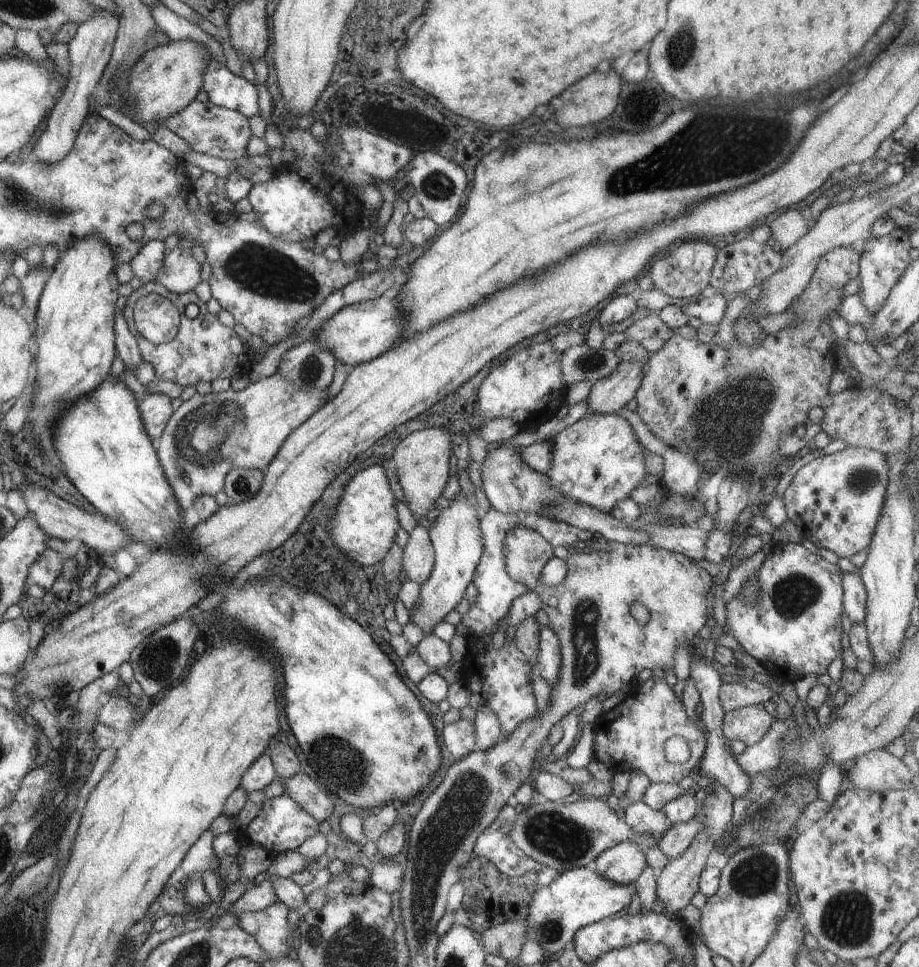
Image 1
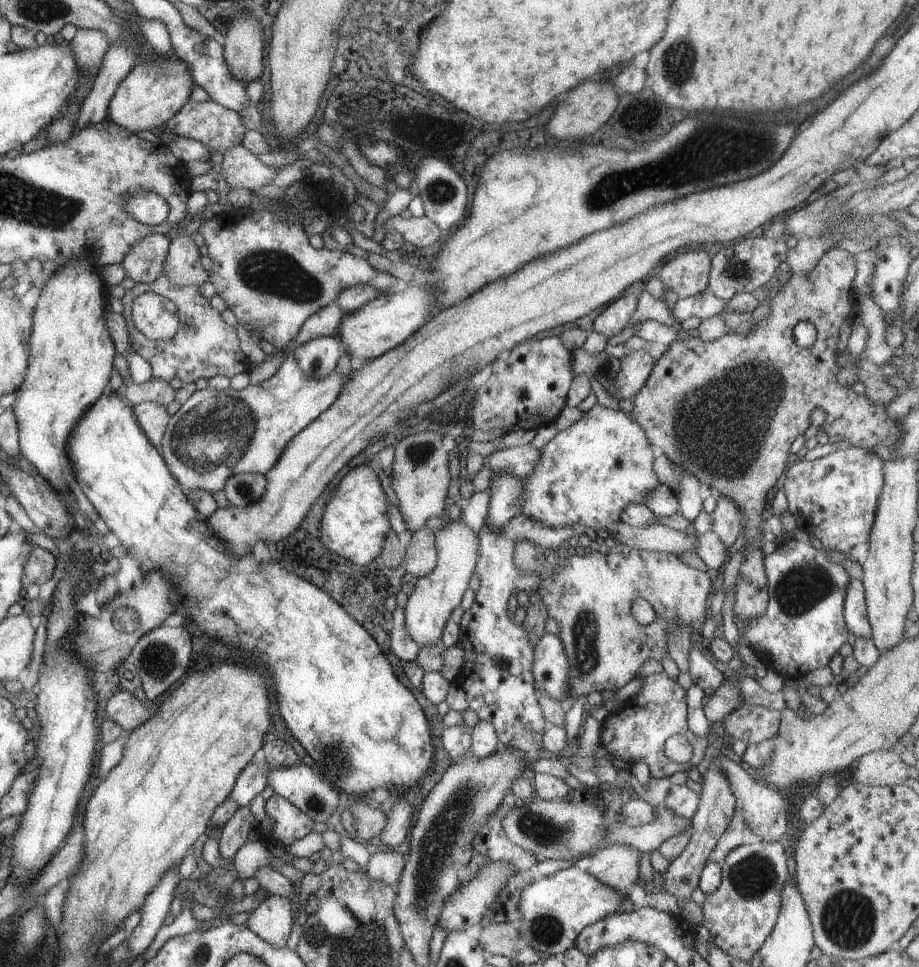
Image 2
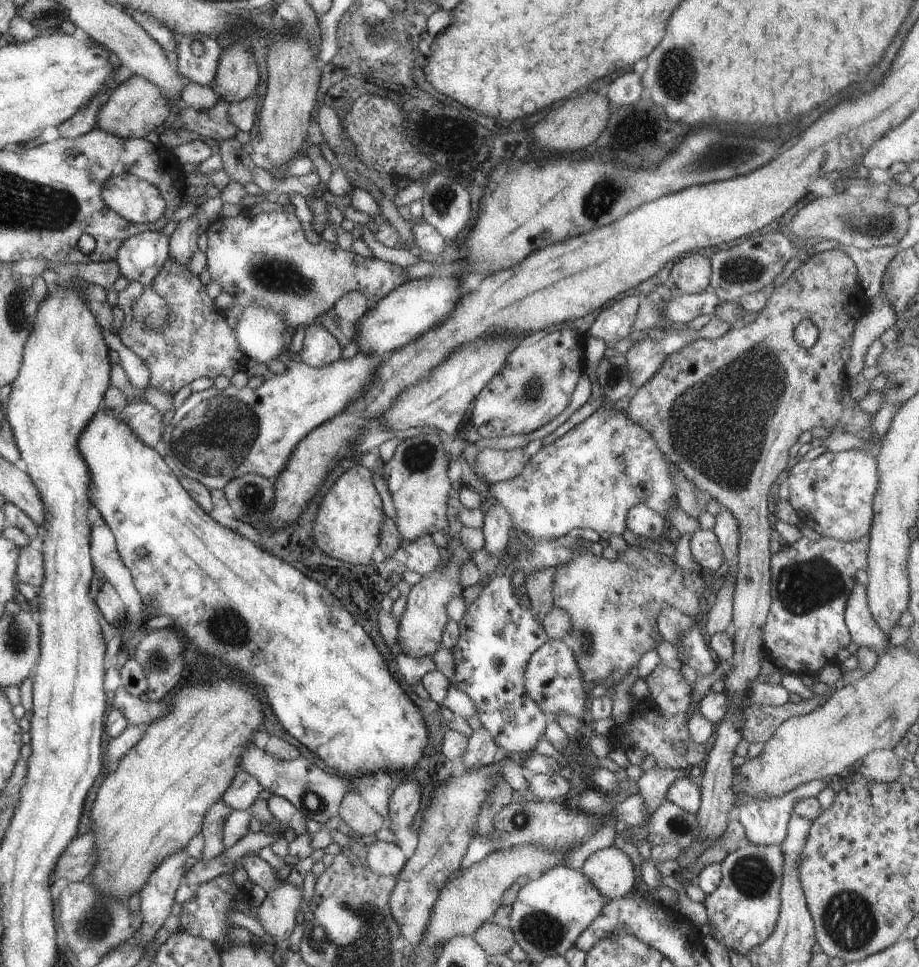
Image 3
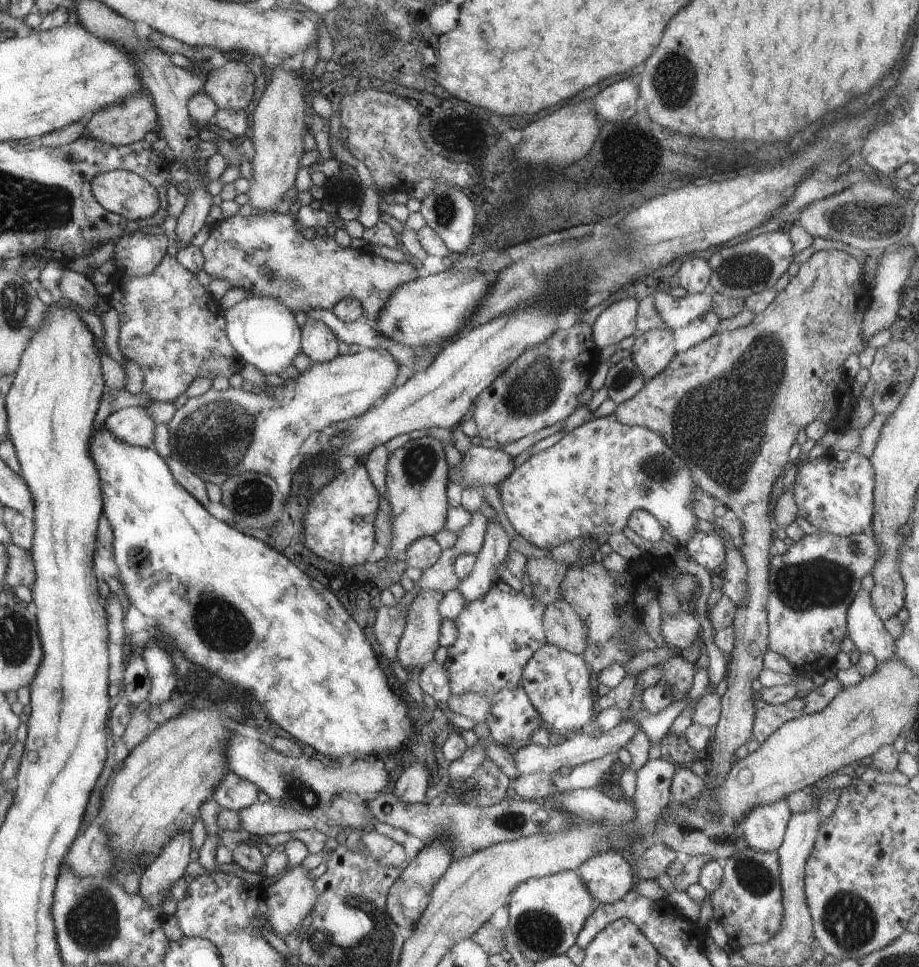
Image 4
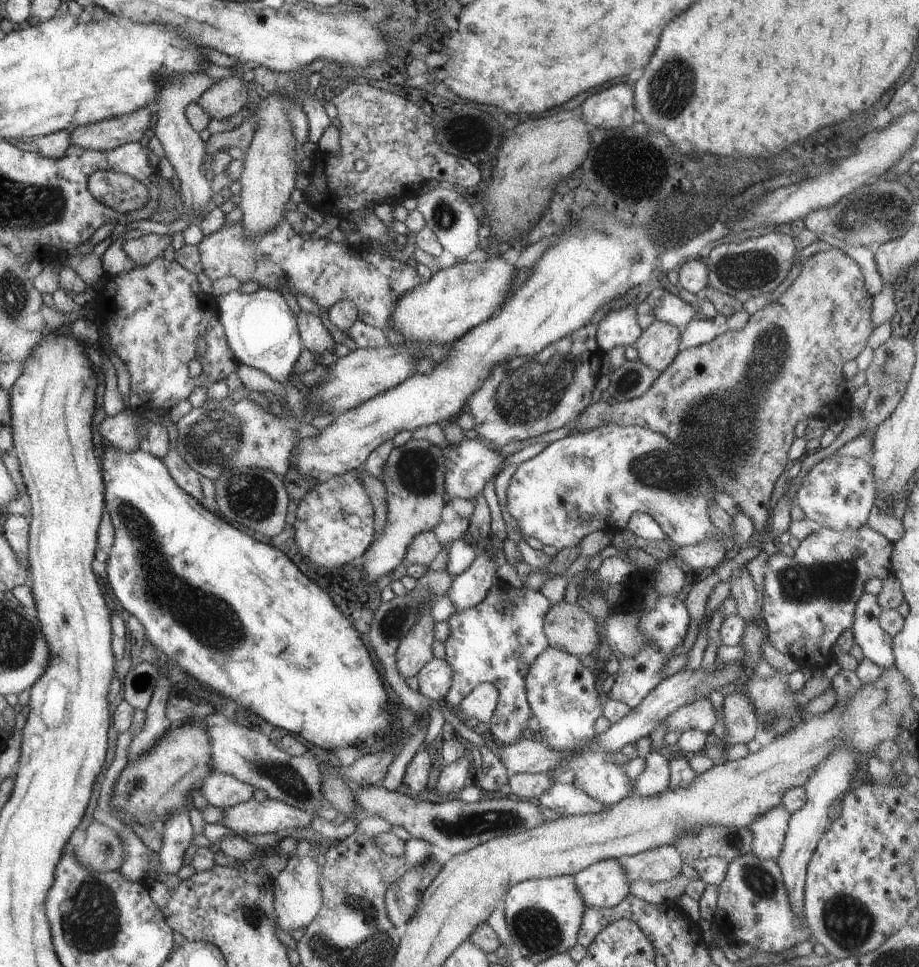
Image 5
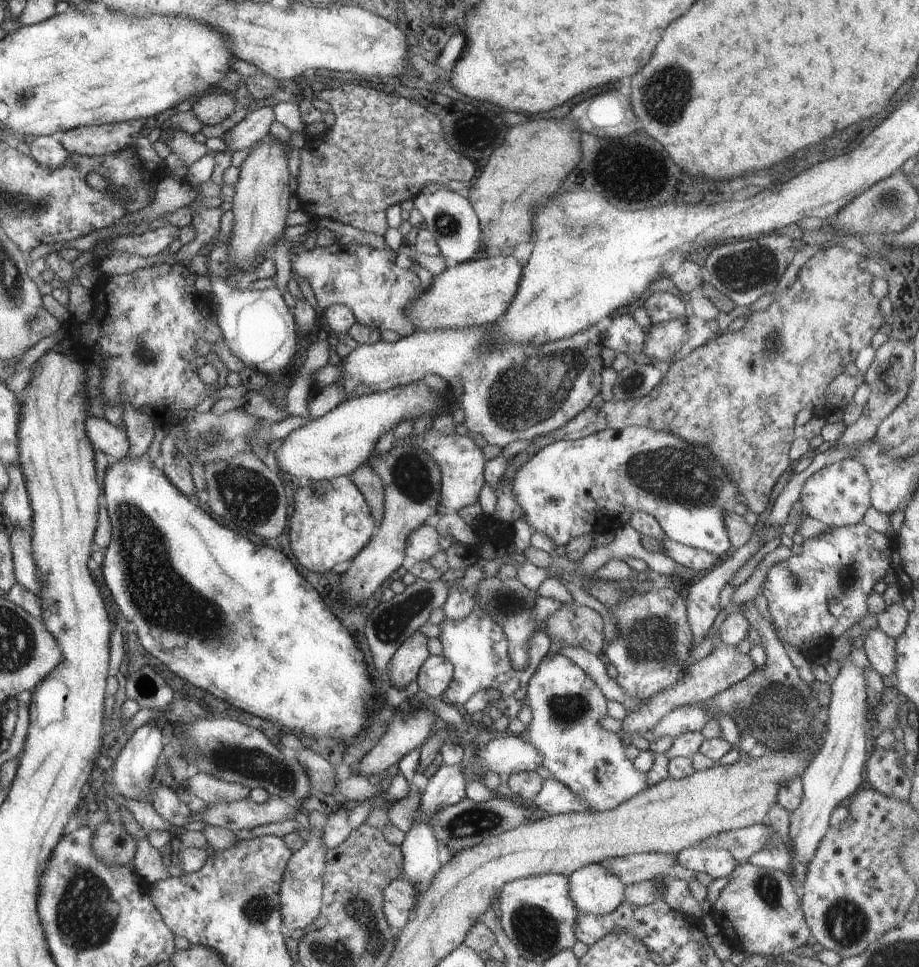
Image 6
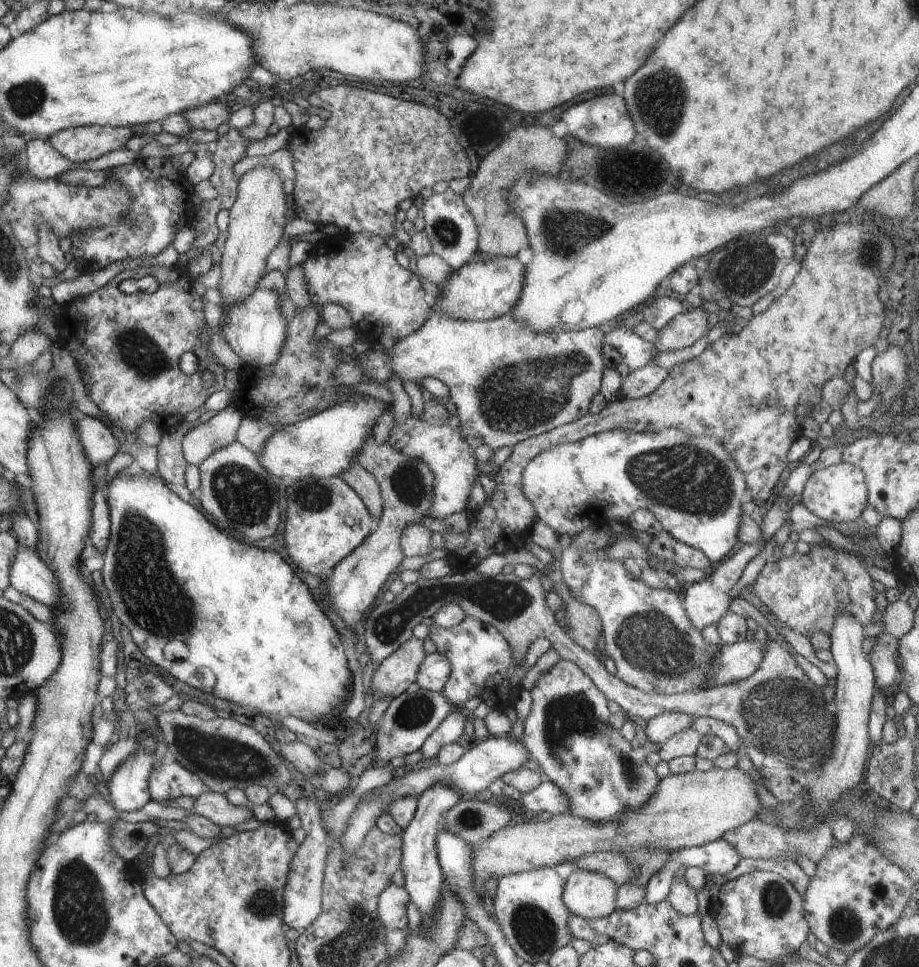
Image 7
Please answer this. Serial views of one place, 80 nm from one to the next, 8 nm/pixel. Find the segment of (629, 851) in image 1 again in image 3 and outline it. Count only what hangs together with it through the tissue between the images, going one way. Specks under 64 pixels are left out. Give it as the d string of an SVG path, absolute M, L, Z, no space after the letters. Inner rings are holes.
M605 847L590 854L579 868L590 882L612 900L633 891L636 872L632 860L618 847Z

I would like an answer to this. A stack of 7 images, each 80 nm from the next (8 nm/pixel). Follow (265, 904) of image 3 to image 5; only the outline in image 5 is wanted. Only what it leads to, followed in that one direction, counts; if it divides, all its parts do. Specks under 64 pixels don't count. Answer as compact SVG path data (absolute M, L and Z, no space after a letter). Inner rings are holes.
M294 854L288 859L286 866L282 869L282 872L277 874L277 877L273 880L273 893L276 897L273 900L275 919L277 920L279 928L284 932L292 932L296 928L307 927L311 920L314 920L315 916L318 916L318 912L322 908L322 891L319 885L319 878L321 875L321 869L318 868L316 859L308 855L299 857Z

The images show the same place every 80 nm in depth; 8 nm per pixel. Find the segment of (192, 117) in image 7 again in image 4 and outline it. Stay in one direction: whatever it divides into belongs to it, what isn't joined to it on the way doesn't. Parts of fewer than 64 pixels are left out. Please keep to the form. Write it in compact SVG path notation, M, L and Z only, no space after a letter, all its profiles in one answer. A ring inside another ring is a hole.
M229 60L224 66L215 68L205 78L205 91L212 97L218 109L242 111L252 102L254 94L254 74L244 61Z

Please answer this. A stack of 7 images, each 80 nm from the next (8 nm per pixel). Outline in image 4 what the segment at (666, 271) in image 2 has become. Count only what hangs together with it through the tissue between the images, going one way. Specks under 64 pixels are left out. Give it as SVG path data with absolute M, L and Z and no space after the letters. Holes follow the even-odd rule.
M689 256L678 264L678 271L675 274L680 280L679 286L682 286L688 293L709 291L712 268L707 260Z

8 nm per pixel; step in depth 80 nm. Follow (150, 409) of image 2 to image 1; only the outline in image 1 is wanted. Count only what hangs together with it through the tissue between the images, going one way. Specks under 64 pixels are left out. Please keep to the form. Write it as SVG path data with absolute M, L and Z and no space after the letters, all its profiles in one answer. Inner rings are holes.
M161 393L148 394L138 408L149 437L160 438L173 414L174 408L172 408L171 398Z

